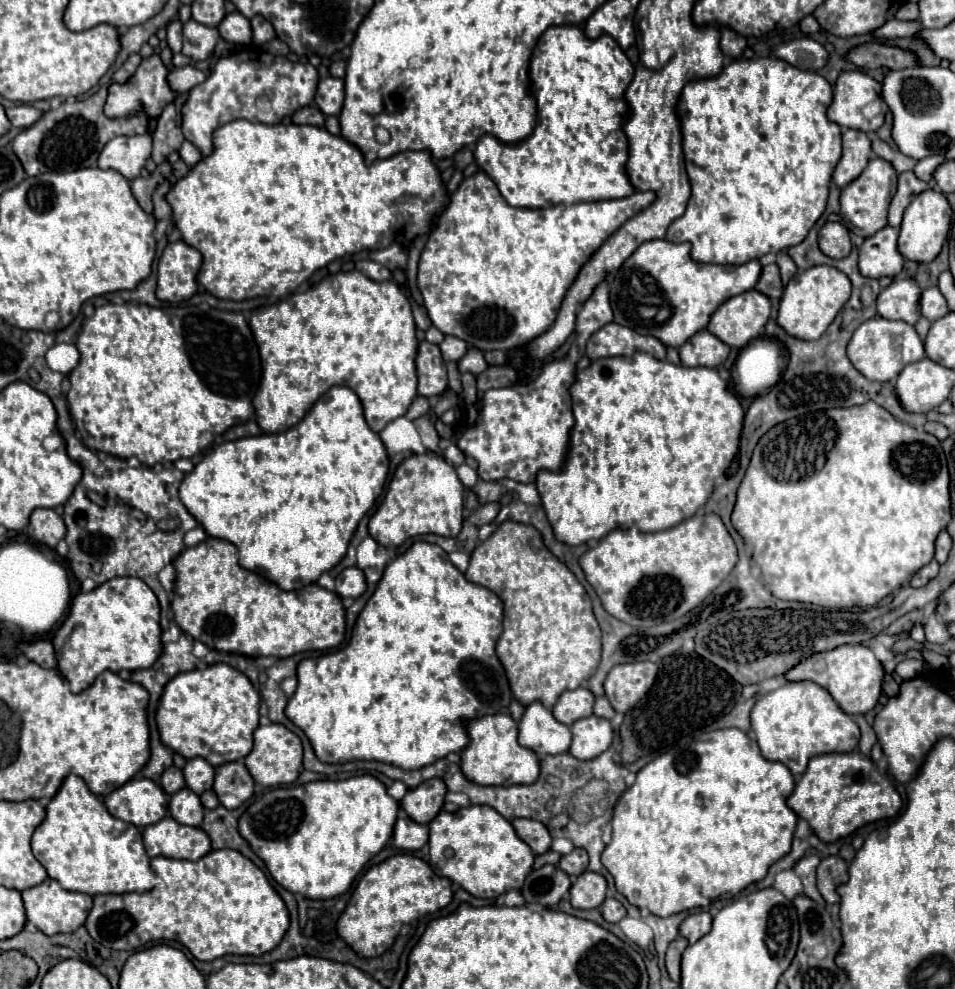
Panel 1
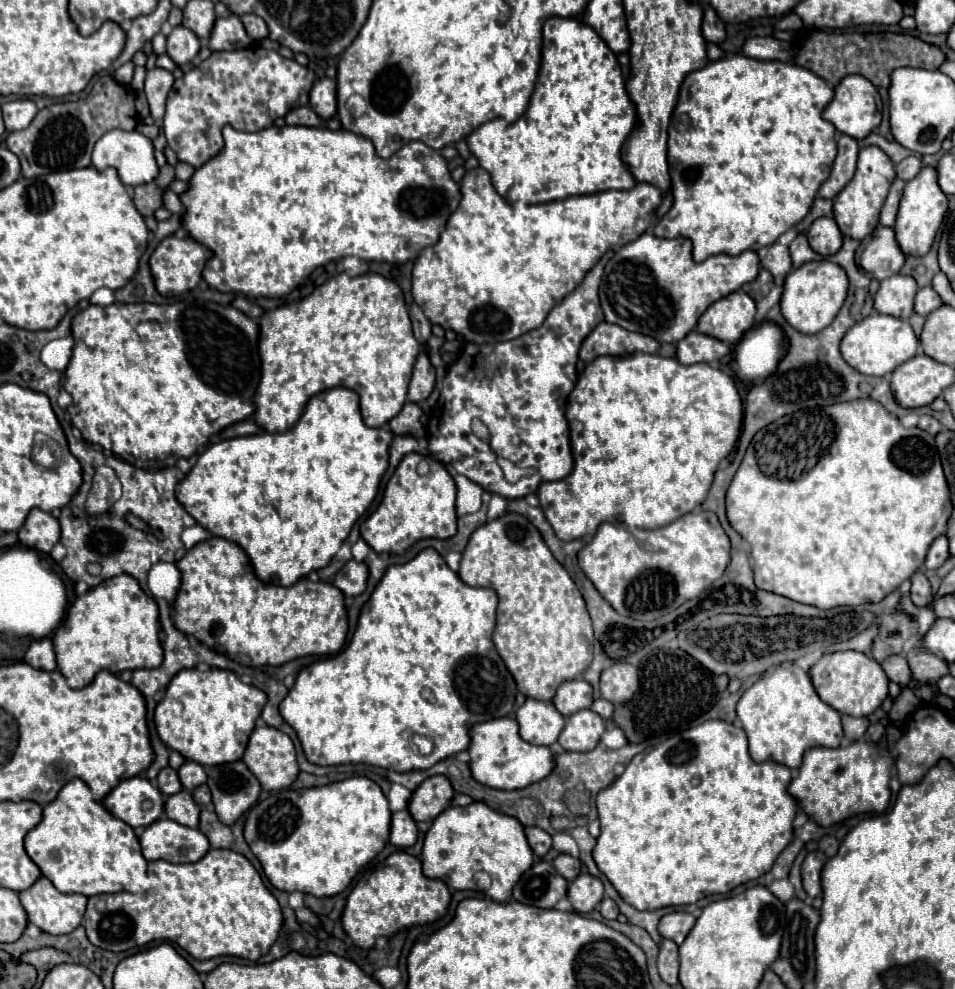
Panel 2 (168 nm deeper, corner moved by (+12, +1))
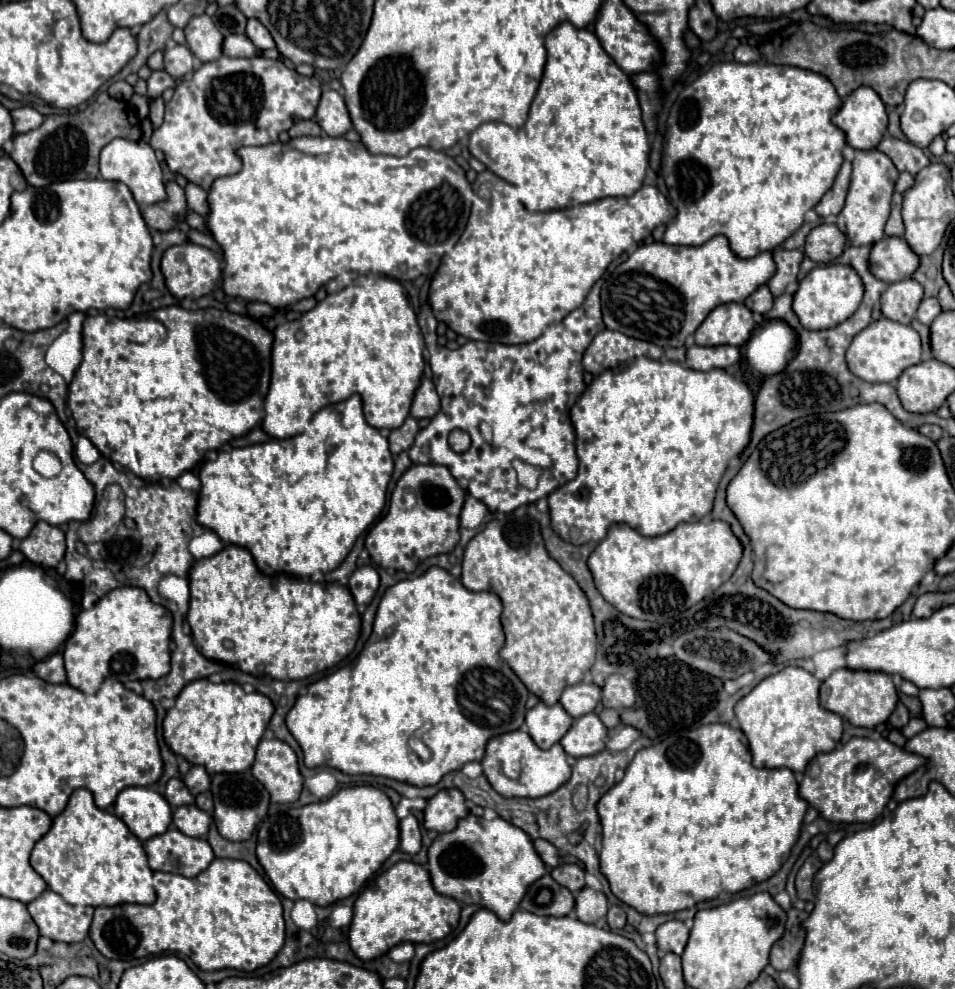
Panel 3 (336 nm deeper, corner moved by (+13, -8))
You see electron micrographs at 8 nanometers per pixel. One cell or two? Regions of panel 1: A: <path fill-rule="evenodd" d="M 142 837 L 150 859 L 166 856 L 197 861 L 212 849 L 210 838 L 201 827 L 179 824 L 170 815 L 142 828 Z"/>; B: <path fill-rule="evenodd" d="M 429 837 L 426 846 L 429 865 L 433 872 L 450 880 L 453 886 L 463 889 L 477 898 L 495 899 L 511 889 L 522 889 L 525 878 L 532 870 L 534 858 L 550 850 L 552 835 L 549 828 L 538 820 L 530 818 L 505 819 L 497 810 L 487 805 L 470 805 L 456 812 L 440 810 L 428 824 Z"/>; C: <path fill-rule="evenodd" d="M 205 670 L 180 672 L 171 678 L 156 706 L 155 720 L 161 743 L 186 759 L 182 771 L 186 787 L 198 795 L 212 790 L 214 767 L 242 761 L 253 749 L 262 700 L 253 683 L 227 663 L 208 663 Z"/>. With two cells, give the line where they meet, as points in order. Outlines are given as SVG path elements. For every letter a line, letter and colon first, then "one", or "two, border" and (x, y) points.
A: one
B: two, border (511, 821), (510, 823), (516, 834), (536, 854)
C: two, border (186, 760), (199, 756), (214, 766)

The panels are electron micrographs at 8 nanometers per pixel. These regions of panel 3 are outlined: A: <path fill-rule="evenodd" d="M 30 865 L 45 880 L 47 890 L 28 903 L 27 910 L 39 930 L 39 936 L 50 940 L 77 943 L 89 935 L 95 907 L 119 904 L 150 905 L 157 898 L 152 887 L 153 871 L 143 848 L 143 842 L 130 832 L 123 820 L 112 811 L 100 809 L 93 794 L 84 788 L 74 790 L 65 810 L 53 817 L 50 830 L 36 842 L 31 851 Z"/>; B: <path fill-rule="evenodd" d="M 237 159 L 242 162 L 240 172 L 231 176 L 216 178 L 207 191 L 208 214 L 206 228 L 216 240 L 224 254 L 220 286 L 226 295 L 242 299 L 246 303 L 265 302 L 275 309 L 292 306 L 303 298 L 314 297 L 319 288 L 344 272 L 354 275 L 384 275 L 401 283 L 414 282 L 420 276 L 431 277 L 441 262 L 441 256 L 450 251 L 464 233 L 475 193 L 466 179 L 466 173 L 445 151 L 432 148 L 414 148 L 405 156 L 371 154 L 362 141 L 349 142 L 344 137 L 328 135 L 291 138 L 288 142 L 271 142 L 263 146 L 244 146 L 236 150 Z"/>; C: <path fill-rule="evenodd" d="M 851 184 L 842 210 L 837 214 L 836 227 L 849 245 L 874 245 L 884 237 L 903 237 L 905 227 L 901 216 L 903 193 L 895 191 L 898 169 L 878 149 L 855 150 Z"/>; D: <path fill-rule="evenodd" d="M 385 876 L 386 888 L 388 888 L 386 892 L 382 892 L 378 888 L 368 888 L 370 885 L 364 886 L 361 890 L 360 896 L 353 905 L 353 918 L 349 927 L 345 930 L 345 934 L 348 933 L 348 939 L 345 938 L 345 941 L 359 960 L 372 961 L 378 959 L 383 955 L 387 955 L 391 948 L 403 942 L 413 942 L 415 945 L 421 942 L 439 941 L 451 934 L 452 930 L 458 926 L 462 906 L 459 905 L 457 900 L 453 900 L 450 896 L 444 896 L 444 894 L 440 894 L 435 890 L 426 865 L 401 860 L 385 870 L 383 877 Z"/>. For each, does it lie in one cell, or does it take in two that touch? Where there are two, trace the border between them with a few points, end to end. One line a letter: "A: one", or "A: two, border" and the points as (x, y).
A: two, border (47, 889), (55, 891), (69, 903), (86, 904), (94, 907)
B: one
C: two, border (895, 191), (891, 195), (889, 213), (883, 227), (885, 236)
D: one

